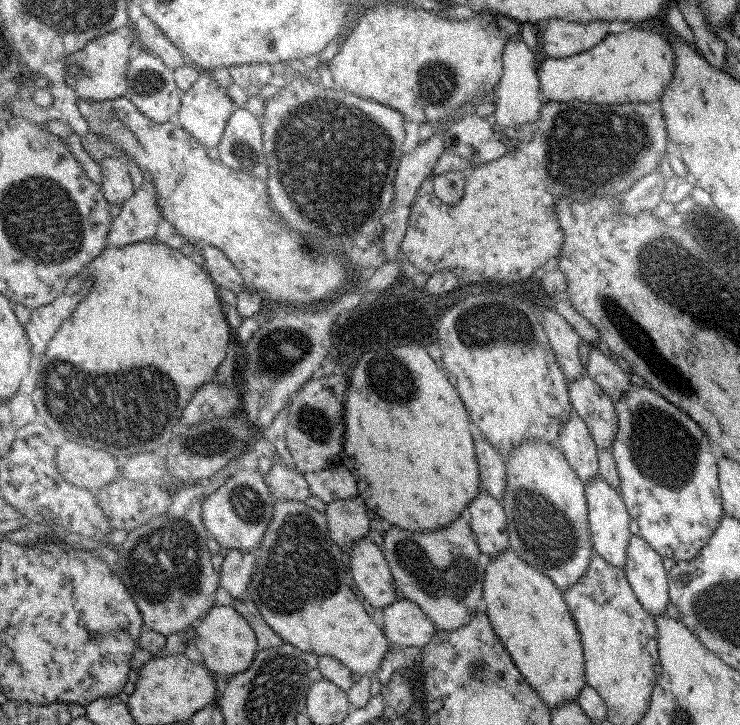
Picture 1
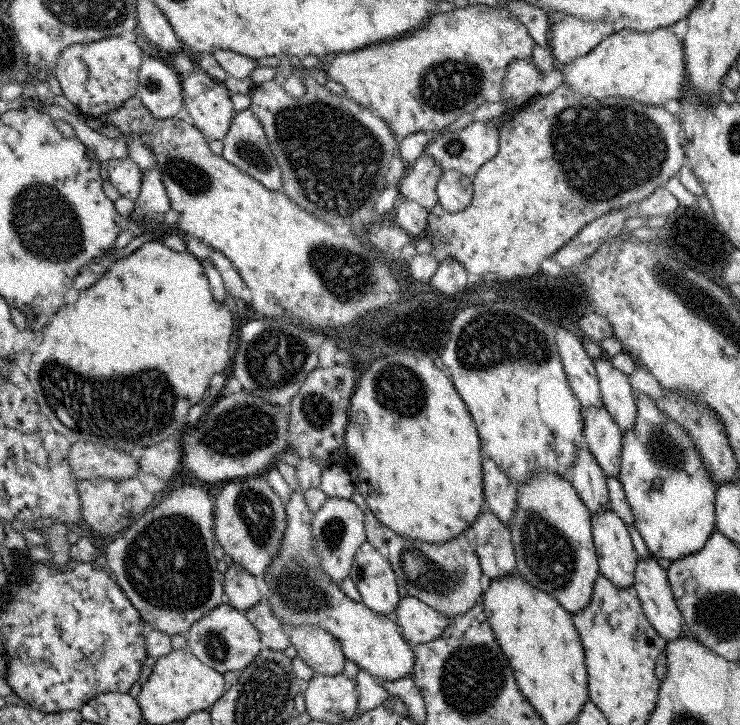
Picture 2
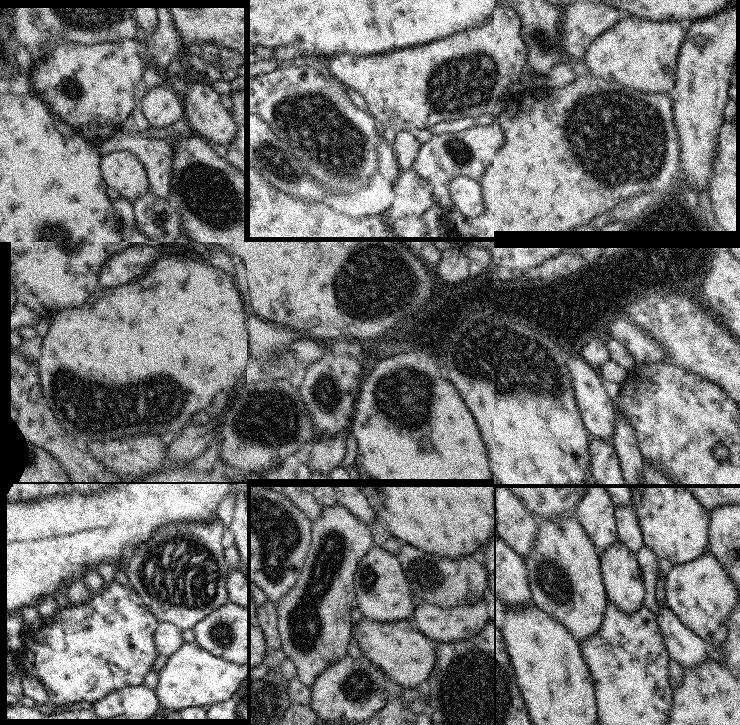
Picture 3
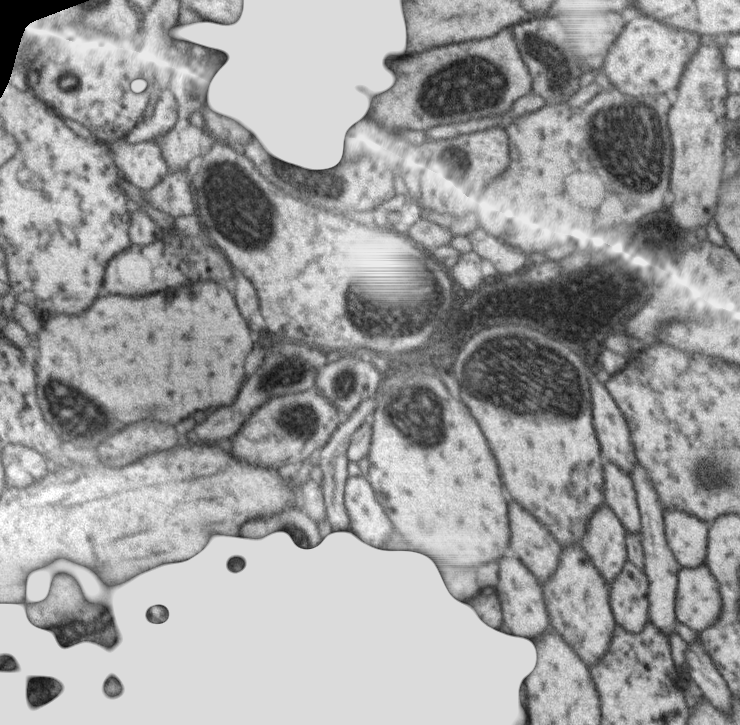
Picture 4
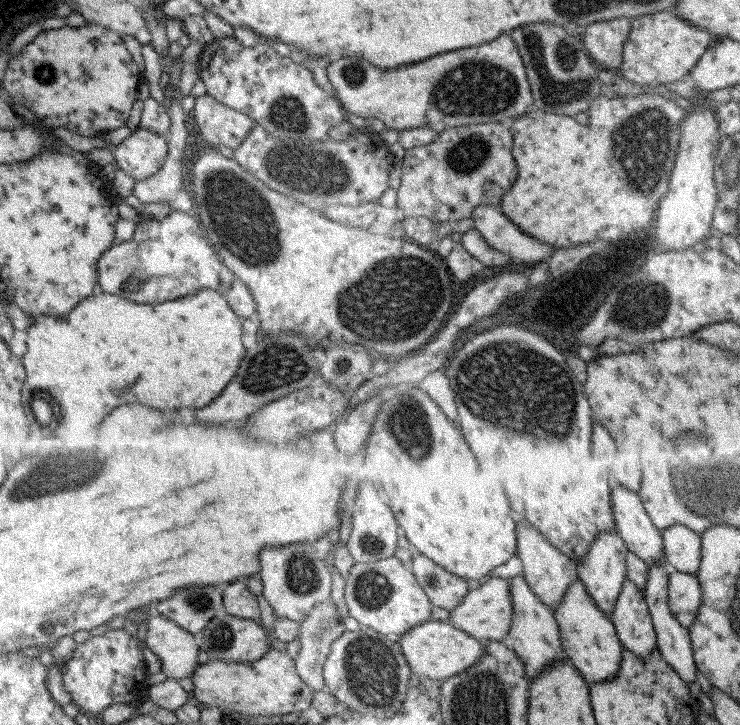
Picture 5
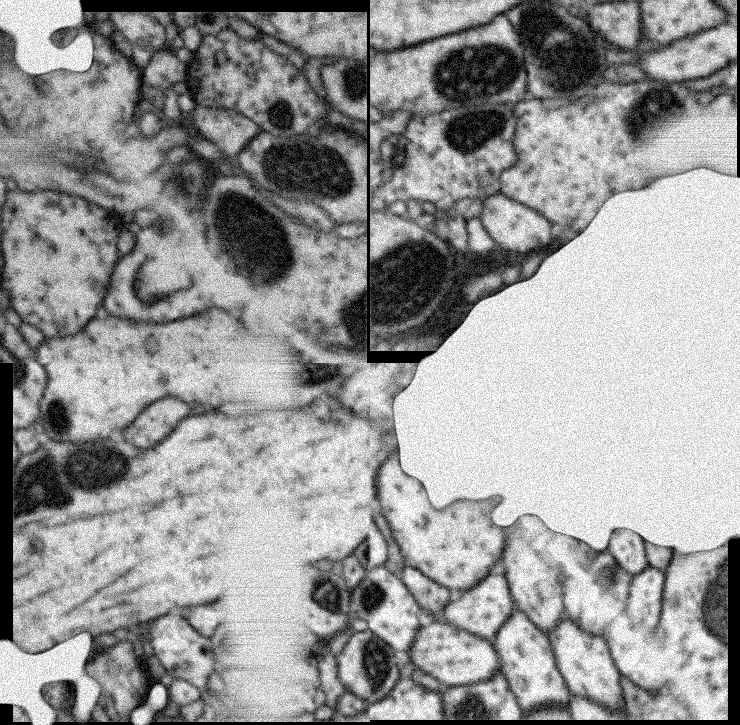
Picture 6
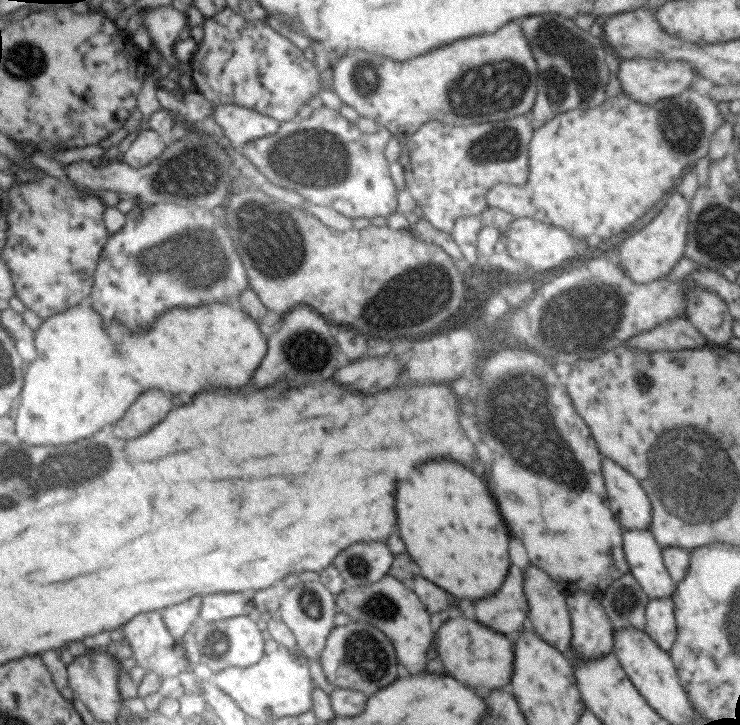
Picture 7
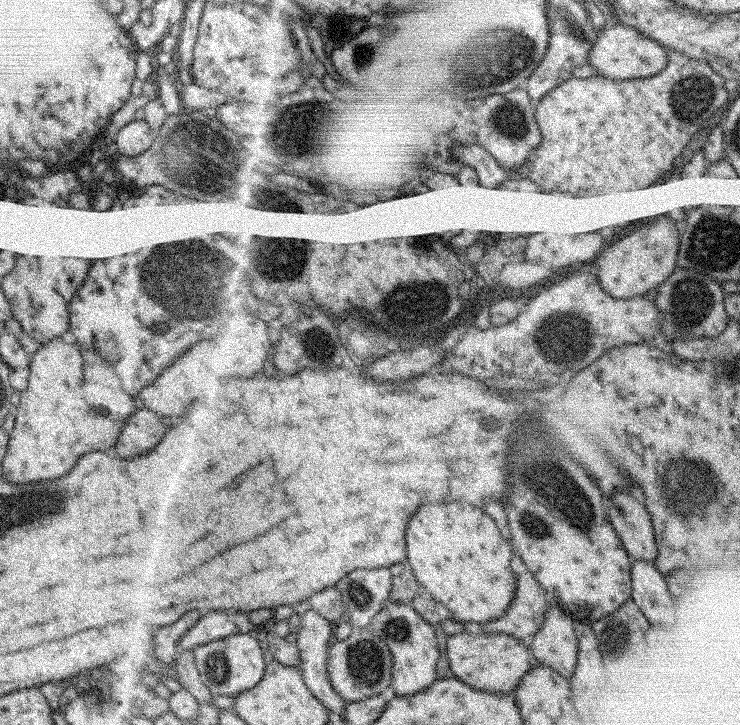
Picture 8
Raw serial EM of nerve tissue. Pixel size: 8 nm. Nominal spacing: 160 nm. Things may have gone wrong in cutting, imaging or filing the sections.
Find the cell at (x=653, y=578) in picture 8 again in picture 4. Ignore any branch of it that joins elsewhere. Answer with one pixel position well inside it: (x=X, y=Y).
(x=618, y=492)

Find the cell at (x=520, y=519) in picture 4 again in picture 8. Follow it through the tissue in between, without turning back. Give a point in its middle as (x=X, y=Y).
(x=554, y=646)

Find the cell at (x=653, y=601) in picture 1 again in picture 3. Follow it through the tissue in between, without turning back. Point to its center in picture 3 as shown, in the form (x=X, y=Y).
(x=683, y=647)

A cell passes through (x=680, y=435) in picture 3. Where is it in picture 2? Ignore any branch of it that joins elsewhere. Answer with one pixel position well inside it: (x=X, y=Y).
(x=708, y=435)

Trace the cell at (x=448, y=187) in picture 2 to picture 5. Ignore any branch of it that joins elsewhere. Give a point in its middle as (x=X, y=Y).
(x=498, y=230)

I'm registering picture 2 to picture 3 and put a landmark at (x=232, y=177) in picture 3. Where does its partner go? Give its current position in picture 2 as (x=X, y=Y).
(x=236, y=169)

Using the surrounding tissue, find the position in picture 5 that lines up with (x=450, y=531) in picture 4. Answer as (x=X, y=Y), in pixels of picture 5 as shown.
(x=449, y=528)

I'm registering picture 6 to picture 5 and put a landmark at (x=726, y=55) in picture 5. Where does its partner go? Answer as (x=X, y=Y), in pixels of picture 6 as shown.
(x=722, y=38)

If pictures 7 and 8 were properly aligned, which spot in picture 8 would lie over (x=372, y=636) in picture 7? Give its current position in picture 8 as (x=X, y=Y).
(x=375, y=651)

